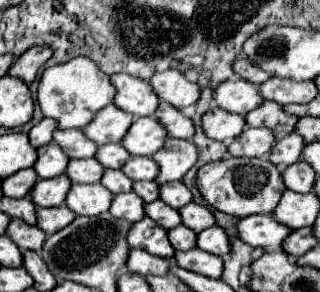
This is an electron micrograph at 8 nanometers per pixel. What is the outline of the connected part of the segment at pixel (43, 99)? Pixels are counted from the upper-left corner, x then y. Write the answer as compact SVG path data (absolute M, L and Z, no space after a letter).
M75 57L67 63L49 67L43 71L37 87L37 101L41 107L43 117L51 117L57 121L59 129L83 129L99 109L113 103L115 87L91 59Z

